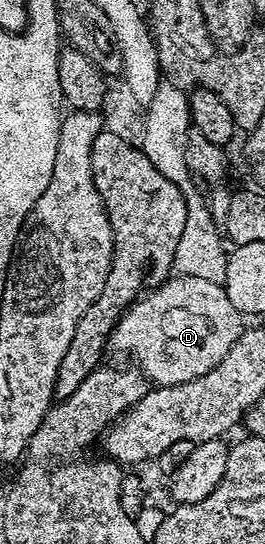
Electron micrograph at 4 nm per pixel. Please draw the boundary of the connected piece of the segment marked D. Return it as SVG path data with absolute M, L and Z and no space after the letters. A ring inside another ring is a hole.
M181 275L176 279L170 279L164 285L154 288L149 298L146 296L138 300L135 305L135 310L137 309L138 315L141 316L138 343L149 365L148 376L157 380L156 384L161 387L182 385L199 375L207 375L207 371L214 369L227 355L227 351L231 351L231 347L241 338L243 332L243 314L232 305L224 284L216 285L208 276Z

